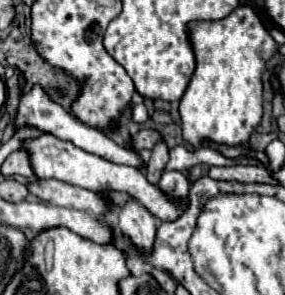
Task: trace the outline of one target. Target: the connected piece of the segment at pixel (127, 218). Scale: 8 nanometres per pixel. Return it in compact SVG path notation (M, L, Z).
M128 202L124 208L120 208L118 230L132 242L132 246L140 254L152 252L152 244L156 236L154 216L138 202Z

